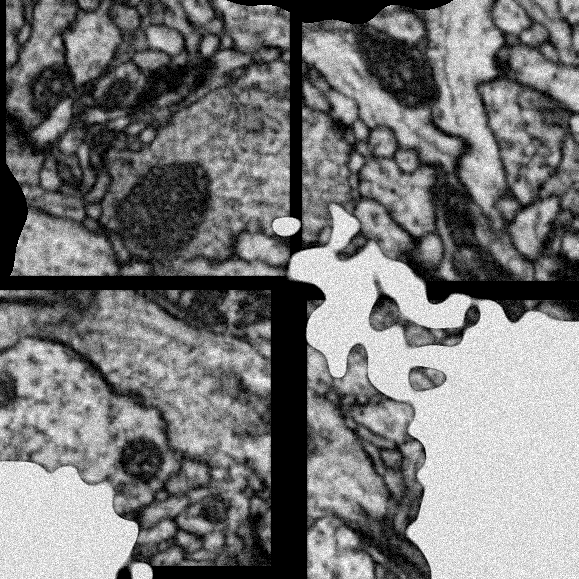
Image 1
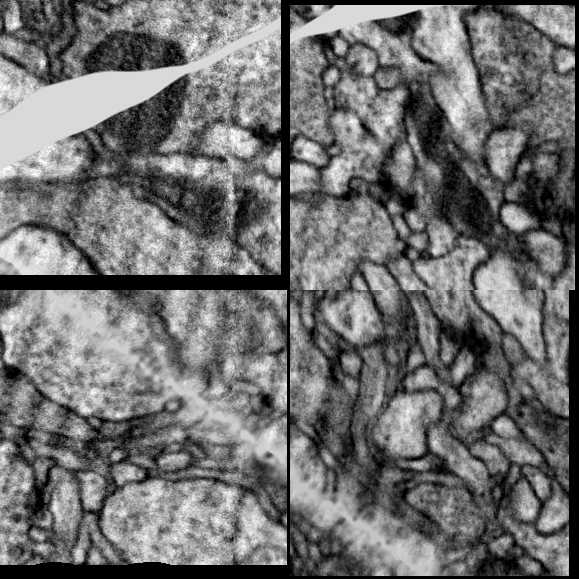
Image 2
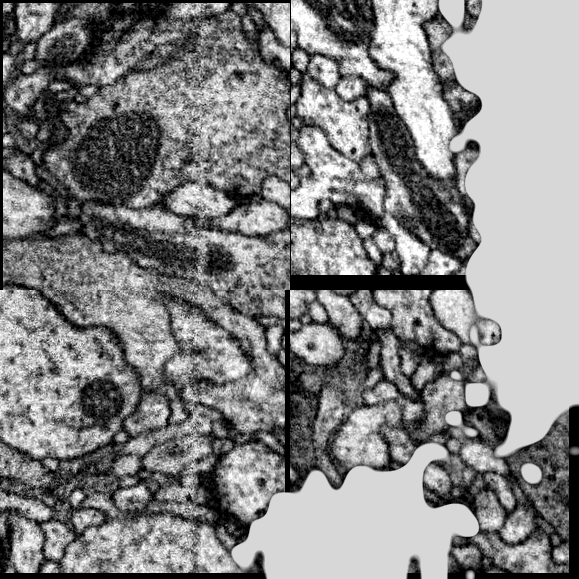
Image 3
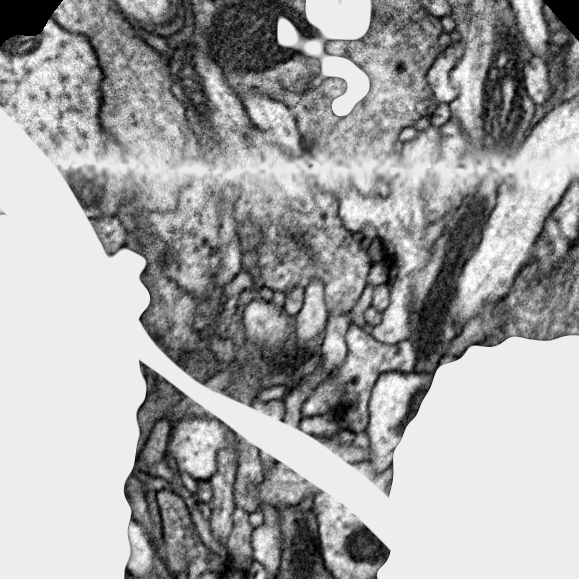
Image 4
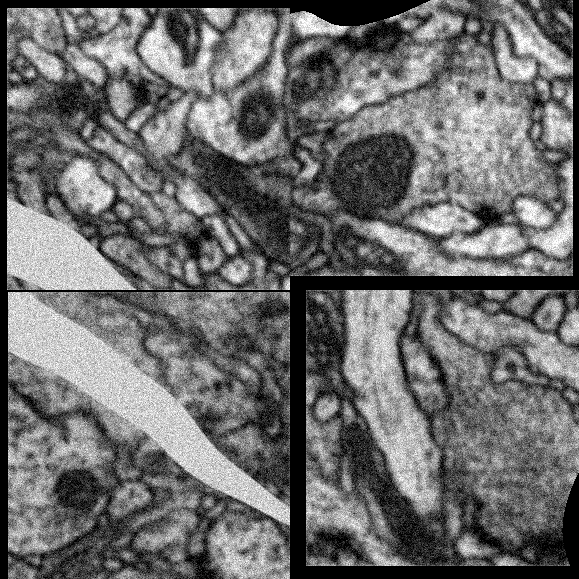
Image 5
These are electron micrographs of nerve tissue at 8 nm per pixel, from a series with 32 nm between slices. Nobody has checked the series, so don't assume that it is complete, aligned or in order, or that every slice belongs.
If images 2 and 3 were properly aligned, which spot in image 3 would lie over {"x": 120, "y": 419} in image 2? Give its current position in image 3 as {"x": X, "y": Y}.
{"x": 74, "y": 457}

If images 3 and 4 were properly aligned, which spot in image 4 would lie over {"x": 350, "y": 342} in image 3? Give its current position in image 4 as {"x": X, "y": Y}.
{"x": 293, "y": 346}

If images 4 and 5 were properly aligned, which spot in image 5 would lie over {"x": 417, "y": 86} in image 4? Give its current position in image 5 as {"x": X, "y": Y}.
{"x": 506, "y": 92}

